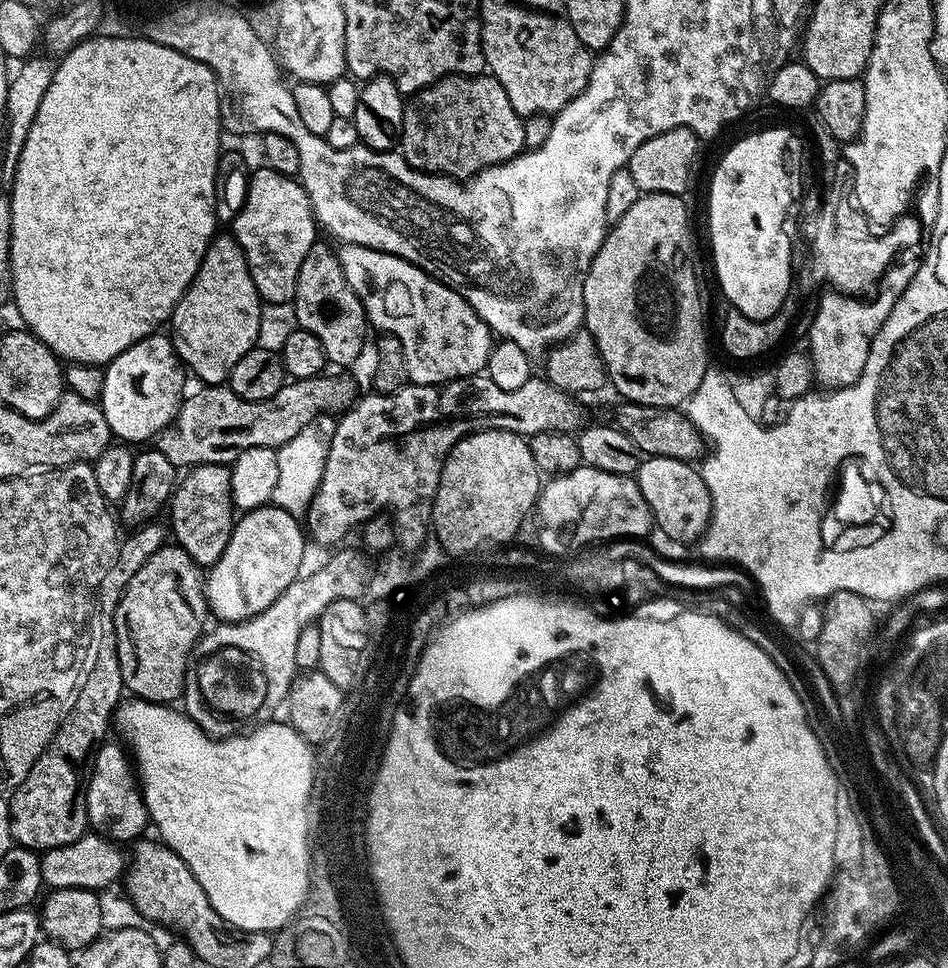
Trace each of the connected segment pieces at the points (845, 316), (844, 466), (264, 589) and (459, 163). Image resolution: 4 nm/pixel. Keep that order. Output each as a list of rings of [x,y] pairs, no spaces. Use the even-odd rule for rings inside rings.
[[[907,275],[887,276],[883,277],[879,285],[880,293],[873,300],[860,300],[864,298],[857,298],[855,295],[837,290],[828,290],[828,293],[821,298],[820,305],[812,316],[812,325],[808,328],[808,348],[806,348],[817,385],[820,383],[847,386],[855,384],[856,379],[862,374],[862,366],[866,364],[869,345],[876,337],[882,322],[890,314],[894,302],[908,285]]]
[[[841,457],[826,484],[822,506],[822,512],[826,512],[826,546],[841,558],[851,552],[872,550],[876,543],[890,538],[895,529],[894,504],[886,496],[884,482],[870,474],[862,460],[866,458]]]
[[[275,506],[245,511],[240,517],[232,525],[228,545],[207,569],[208,581],[204,584],[208,608],[224,624],[238,624],[265,612],[296,583],[304,560],[306,532],[297,517]]]
[[[451,74],[442,76],[413,91],[404,101],[404,117],[400,126],[398,148],[410,167],[419,172],[451,176],[461,182],[503,160],[513,160],[525,151],[524,120],[510,106],[506,90],[490,74]]]

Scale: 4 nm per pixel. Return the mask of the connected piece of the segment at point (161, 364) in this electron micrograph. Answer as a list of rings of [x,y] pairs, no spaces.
[[[160,335],[142,338],[118,354],[118,358],[114,358],[103,369],[104,389],[98,403],[104,409],[104,417],[113,437],[132,446],[143,440],[155,441],[175,420],[185,395],[186,369],[181,364],[171,339],[167,335]]]

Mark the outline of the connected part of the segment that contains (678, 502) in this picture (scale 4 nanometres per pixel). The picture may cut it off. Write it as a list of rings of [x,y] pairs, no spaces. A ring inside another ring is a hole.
[[[649,456],[641,463],[640,471],[634,479],[640,485],[648,507],[652,509],[652,519],[657,529],[661,528],[672,540],[688,544],[699,541],[708,531],[712,521],[712,498],[703,475],[696,472],[686,460]]]

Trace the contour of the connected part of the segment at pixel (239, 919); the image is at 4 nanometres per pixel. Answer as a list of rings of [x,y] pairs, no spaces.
[[[128,698],[117,707],[114,713],[114,728],[124,735],[126,743],[132,747],[136,760],[140,763],[140,780],[138,776],[138,792],[142,797],[144,809],[149,821],[160,831],[159,839],[182,862],[188,864],[188,869],[198,878],[202,890],[210,898],[210,906],[222,914],[222,918],[233,928],[240,928],[243,932],[267,932],[275,934],[288,922],[289,913],[296,904],[300,904],[300,892],[304,892],[304,792],[308,792],[308,752],[304,752],[304,744],[296,740],[295,735],[288,732],[288,728],[255,728],[249,736],[224,736],[215,740],[207,736],[198,725],[192,721],[191,715],[177,710],[167,704],[152,704],[148,700]]]

